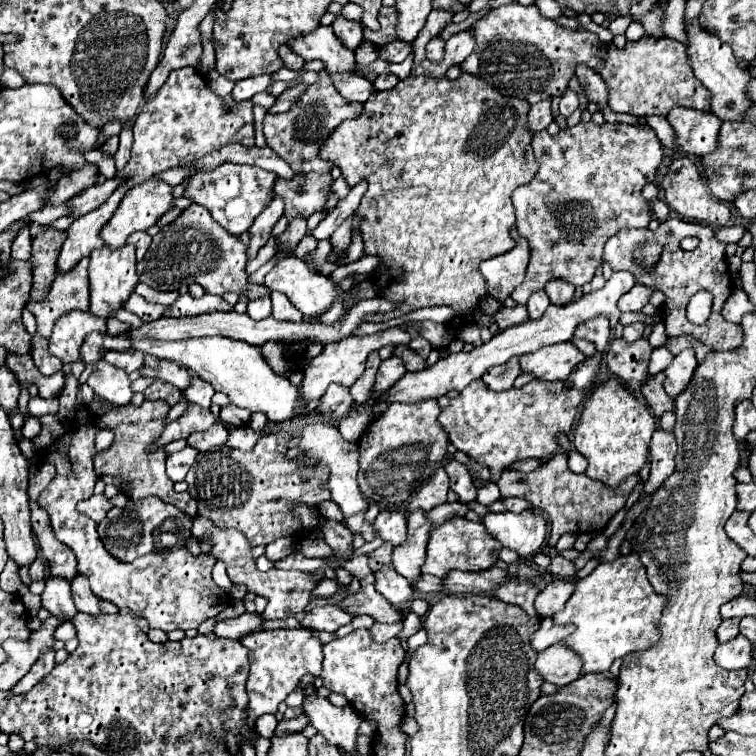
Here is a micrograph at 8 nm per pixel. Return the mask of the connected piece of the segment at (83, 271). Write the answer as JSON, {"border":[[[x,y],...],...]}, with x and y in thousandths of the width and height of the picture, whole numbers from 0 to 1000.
{"border":[[[110,341],[94,360],[73,362],[73,373],[57,399],[38,399],[36,410],[49,423],[49,442],[65,447],[70,426],[91,410],[118,407],[118,341]]]}

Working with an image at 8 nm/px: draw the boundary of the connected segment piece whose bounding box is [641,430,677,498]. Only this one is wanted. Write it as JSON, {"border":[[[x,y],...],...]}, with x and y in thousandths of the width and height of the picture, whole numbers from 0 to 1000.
{"border":[[[866,569],[864,579],[861,579],[861,627],[858,635],[851,640],[851,651],[848,659],[856,653],[864,653],[864,648],[874,646],[874,640],[890,627],[893,619],[893,579],[890,571],[877,571],[877,569]]]}

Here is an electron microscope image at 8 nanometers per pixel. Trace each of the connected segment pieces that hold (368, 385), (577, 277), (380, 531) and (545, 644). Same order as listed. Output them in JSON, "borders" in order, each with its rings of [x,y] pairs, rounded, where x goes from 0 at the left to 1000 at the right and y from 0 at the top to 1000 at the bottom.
{"borders":[[[[493,466],[488,468],[485,474],[485,487],[483,492],[478,495],[478,500],[472,500],[472,505],[464,511],[464,524],[470,529],[472,537],[483,537],[485,526],[491,524],[491,513],[493,513],[493,505],[496,505],[496,495],[499,495],[499,487],[504,481],[504,474],[501,474],[501,466]]],[[[766,161],[763,167],[758,169],[750,169],[750,172],[742,172],[737,180],[729,180],[724,177],[724,172],[718,175],[710,175],[705,180],[705,198],[708,198],[708,209],[713,214],[713,228],[710,233],[705,235],[705,241],[700,241],[700,246],[689,246],[679,254],[679,270],[681,270],[681,280],[684,280],[684,304],[689,312],[694,312],[702,323],[702,347],[700,347],[700,354],[697,354],[697,362],[694,362],[694,370],[679,384],[676,394],[684,399],[684,402],[694,402],[700,397],[700,389],[716,384],[721,378],[721,373],[726,373],[729,368],[747,368],[750,373],[755,373],[758,378],[771,378],[776,373],[782,373],[782,368],[787,365],[787,357],[795,352],[795,336],[798,336],[798,325],[800,320],[813,312],[819,304],[827,304],[827,302],[856,302],[861,288],[864,288],[864,280],[861,280],[861,272],[856,267],[853,272],[853,262],[848,259],[848,249],[858,241],[866,238],[866,230],[869,230],[869,222],[874,217],[874,209],[877,209],[877,196],[874,196],[874,188],[869,183],[869,177],[858,169],[858,167],[835,167],[835,164],[821,164],[821,161],[811,161],[811,164],[798,164],[798,167],[787,167],[784,161]]],[[[517,675],[501,677],[501,683],[493,690],[493,698],[501,712],[507,712],[509,717],[517,717],[520,722],[528,722],[530,717],[536,717],[538,688],[536,688],[536,680],[530,677],[517,677]]],[[[721,817],[716,820],[716,831],[705,839],[702,844],[702,854],[716,862],[716,860],[724,860],[726,854],[747,847],[753,839],[761,836],[761,828],[758,825],[747,825],[747,828],[739,828],[734,825],[729,817]]]]}

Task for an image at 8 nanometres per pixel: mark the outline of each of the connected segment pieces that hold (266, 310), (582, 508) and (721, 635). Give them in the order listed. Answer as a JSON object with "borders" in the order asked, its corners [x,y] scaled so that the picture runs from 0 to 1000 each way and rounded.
{"borders":[[[[353,389],[351,394],[340,394],[340,397],[332,397],[329,399],[329,407],[327,407],[327,415],[335,421],[335,423],[348,423],[353,418],[358,418],[358,392]]],[[[739,595],[718,616],[713,616],[710,622],[705,622],[700,627],[668,622],[657,640],[663,646],[665,659],[673,659],[673,656],[694,659],[702,669],[708,669],[710,675],[718,675],[724,680],[724,685],[729,690],[724,722],[731,725],[745,706],[795,704],[800,698],[800,693],[827,669],[832,653],[845,640],[845,635],[848,635],[848,630],[840,627],[840,630],[832,630],[827,638],[821,638],[821,643],[806,646],[798,638],[787,638],[774,627],[758,627],[750,616],[750,598]]],[[[967,817],[967,820],[956,820],[951,833],[948,833],[948,844],[951,849],[964,849],[978,839],[978,817]]]]}

